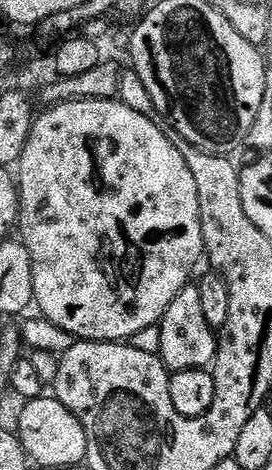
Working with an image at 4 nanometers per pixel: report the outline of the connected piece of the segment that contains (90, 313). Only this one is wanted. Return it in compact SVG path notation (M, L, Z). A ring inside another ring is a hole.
M66 101L63 105L43 108L35 116L34 126L28 135L28 143L22 158L16 166L18 186L18 223L17 232L23 245L28 247L32 259L32 283L34 284L34 305L41 316L48 318L56 327L64 327L79 341L113 341L126 343L144 327L152 327L161 322L168 303L185 285L191 284L190 272L204 257L202 247L202 228L200 227L200 195L196 195L196 179L184 163L184 155L168 143L164 131L152 119L144 119L140 111L123 105L121 101Z

